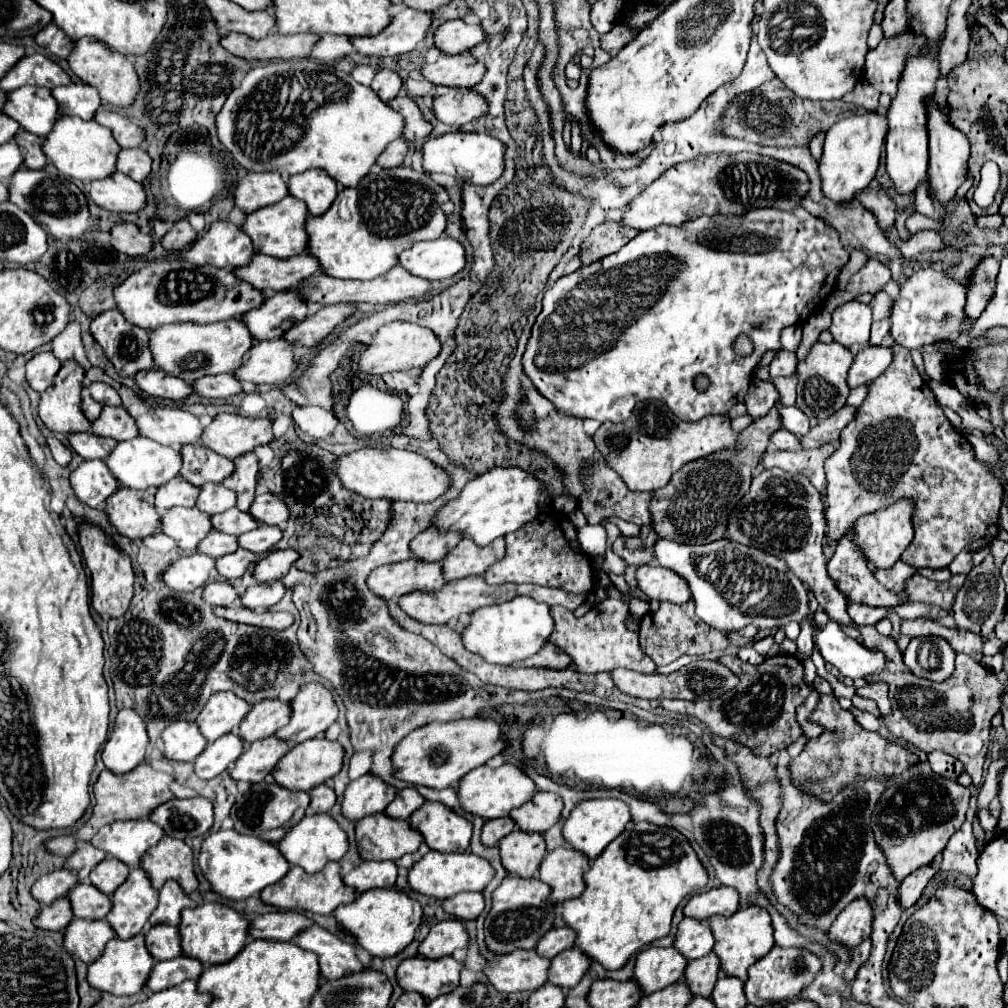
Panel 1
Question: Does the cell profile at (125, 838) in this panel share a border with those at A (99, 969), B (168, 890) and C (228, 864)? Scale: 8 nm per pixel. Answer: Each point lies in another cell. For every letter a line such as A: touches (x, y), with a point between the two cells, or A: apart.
A: apart
B: apart
C: apart

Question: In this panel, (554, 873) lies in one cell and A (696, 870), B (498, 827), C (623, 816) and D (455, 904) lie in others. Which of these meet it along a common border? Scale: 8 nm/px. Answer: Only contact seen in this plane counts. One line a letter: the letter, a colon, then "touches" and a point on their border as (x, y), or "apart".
A: touches (584, 887)
B: apart
C: touches (579, 851)
D: apart

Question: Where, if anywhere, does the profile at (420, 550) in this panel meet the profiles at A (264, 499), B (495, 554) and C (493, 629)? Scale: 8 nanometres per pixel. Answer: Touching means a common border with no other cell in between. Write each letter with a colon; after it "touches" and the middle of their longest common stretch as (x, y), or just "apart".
A: apart
B: touches (452, 549)
C: apart

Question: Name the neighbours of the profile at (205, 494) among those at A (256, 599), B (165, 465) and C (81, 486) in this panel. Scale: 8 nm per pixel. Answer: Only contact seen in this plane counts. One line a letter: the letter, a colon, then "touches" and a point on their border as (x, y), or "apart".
A: apart
B: apart
C: apart

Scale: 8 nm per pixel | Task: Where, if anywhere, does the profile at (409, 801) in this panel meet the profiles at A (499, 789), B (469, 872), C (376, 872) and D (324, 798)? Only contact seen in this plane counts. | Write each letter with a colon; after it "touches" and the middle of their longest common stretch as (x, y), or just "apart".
A: apart
B: apart
C: apart
D: apart

